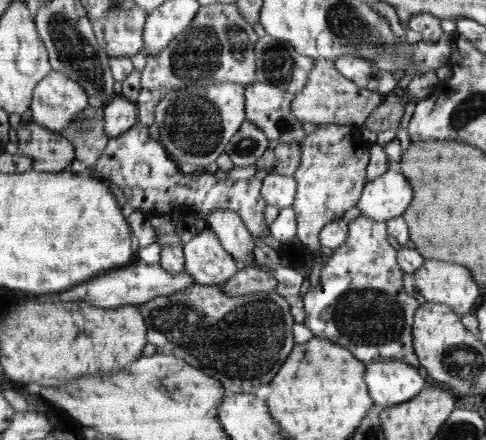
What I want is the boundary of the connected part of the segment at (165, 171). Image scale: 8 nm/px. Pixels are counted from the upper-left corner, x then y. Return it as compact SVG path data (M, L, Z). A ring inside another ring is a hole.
M137 122L129 131L118 135L117 137L110 138L106 148L103 150L101 157L96 161L96 169L100 171L102 180L104 182L110 181L112 184L118 185L121 191L125 194L127 203L127 211L135 210L148 215L162 216L169 214L171 217L178 219L178 223L184 221L180 219L185 211L189 208L195 208L197 211L203 213L207 221L208 215L214 210L231 210L237 212L239 217L245 222L247 229L252 233L255 241L255 258L257 265L262 267L270 267L271 273L275 271L274 278L278 281L275 291L288 300L293 300L301 297L306 286L306 276L300 274L293 267L289 266L284 261L284 254L278 250L269 247L264 241L264 237L270 234L269 225L265 224L263 218L263 209L267 205L265 198L261 195L260 189L262 182L255 177L250 179L241 179L239 181L230 181L226 179L221 181L216 179L215 173L205 172L204 175L184 175L180 170L180 164L171 157L167 150L159 143L159 140L151 138L149 135L149 126Z

